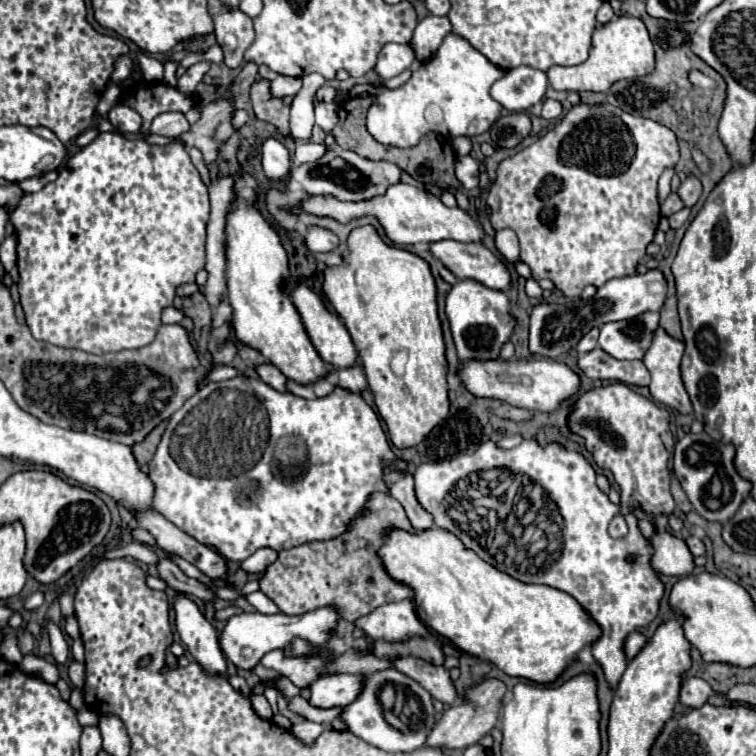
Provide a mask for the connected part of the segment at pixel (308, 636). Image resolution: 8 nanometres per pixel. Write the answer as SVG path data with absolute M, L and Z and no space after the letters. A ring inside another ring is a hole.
M320 607L320 611L310 611L304 615L240 613L240 615L234 615L228 619L226 629L220 633L220 647L222 647L224 655L228 657L228 661L232 661L236 667L252 669L254 665L258 665L258 661L264 653L286 647L296 637L308 641L314 647L326 645L326 641L330 639L330 633L338 625L338 619L340 617L338 617L336 607Z

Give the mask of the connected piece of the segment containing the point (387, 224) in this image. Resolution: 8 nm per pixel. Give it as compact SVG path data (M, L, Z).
M398 183L388 187L386 195L378 195L372 201L360 201L360 203L340 203L334 197L322 197L312 195L302 203L304 211L314 215L328 215L338 219L340 223L348 223L350 219L362 217L362 215L374 215L382 223L386 235L398 243L398 245L414 245L414 243L438 243L444 239L454 239L460 243L476 243L484 239L484 229L480 225L478 212L480 210L481 198L475 202L475 213L471 214L462 211L460 207L446 207L436 195L422 191L418 187Z

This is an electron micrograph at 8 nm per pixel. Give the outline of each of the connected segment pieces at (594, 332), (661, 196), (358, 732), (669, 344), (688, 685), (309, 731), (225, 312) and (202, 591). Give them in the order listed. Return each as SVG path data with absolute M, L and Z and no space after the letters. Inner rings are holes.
M594 327L594 329L590 329L584 337L582 337L582 341L578 343L578 347L576 347L576 351L580 353L580 355L584 355L584 353L588 353L588 351L592 351L592 349L596 349L598 347L598 335L600 335L600 331L598 331L598 327Z
M666 169L658 181L658 201L662 203L666 199L666 195L670 193L670 179L674 175L674 169Z
M388 669L388 671L382 671L382 673L366 675L366 689L362 691L362 695L360 695L354 703L350 703L350 705L344 709L342 719L348 723L348 729L350 729L356 737L364 739L368 745L374 745L374 747L378 747L378 749L382 749L382 751L388 751L388 753L412 753L412 751L424 747L426 737L428 737L428 733L432 731L432 727L434 727L434 705L432 705L432 697L428 695L428 691L424 691L416 681L410 683L410 679L408 679L406 675L402 675L400 671ZM386 683L412 687L412 693L418 695L418 699L420 699L420 705L422 705L422 711L424 711L424 723L426 723L426 727L422 727L420 731L412 731L412 733L400 733L398 729L394 729L394 727L390 727L390 725L386 723L386 719L384 719L384 715L382 715L382 705L380 705L380 699L378 699L378 695L380 695L380 691L382 691L382 687L384 687Z
M662 327L656 331L650 349L644 355L644 365L652 375L650 395L654 401L692 415L692 405L680 377L680 359L684 355L684 343L672 339Z
M688 677L688 679L684 679L684 683L682 683L680 703L696 709L696 707L702 707L702 705L708 701L710 695L714 695L714 691L712 691L712 687L710 687L704 679Z
M300 721L300 723L296 723L296 725L292 725L292 729L290 729L290 733L296 737L296 739L300 739L302 743L306 743L306 745L310 745L316 737L318 737L322 731L324 730L323 725L318 723L310 723L310 721Z
M222 301L215 309L213 315L213 327L219 327L224 324L232 314L232 308L227 301Z
M162 559L158 563L158 573L160 577L168 583L168 587L172 587L174 591L182 591L182 593L188 593L188 595L194 595L198 599L214 599L216 595L212 593L212 589L208 589L206 585L186 577L182 573L182 569L172 561L172 559Z

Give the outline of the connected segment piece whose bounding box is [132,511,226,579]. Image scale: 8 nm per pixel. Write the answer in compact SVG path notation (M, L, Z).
M132 511L134 519L142 529L146 529L160 549L166 553L174 553L188 563L196 565L202 573L206 573L212 579L220 579L226 575L226 559L222 559L216 551L210 547L194 541L184 531L180 531L176 525L168 523L162 515L156 511Z

